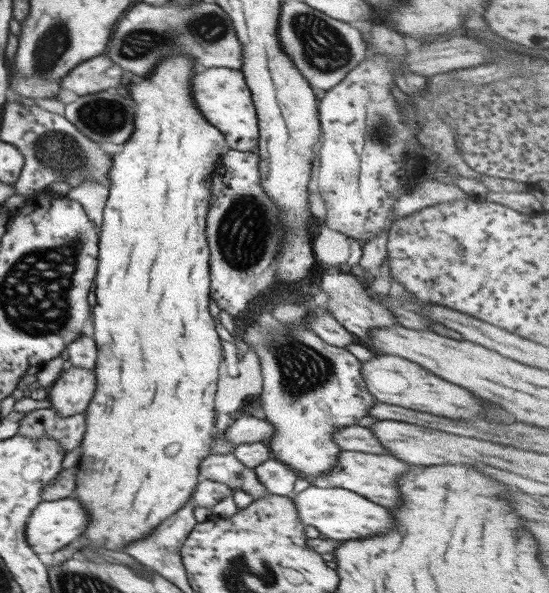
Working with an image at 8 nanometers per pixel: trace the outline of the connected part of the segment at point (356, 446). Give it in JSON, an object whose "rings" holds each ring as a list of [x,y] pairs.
{"rings":[[[360,425],[337,429],[332,436],[333,442],[343,451],[368,452],[371,454],[391,455],[376,439],[372,430]]]}

